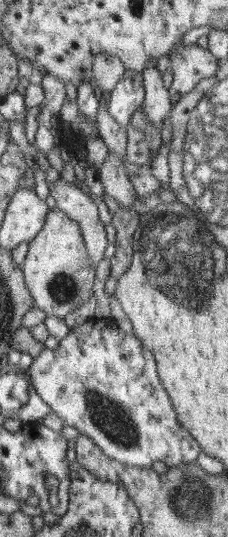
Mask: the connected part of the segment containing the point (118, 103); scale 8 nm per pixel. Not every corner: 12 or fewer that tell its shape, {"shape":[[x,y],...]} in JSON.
{"shape":[[125,70],[107,97],[109,114],[127,128],[144,104],[142,74]]}

